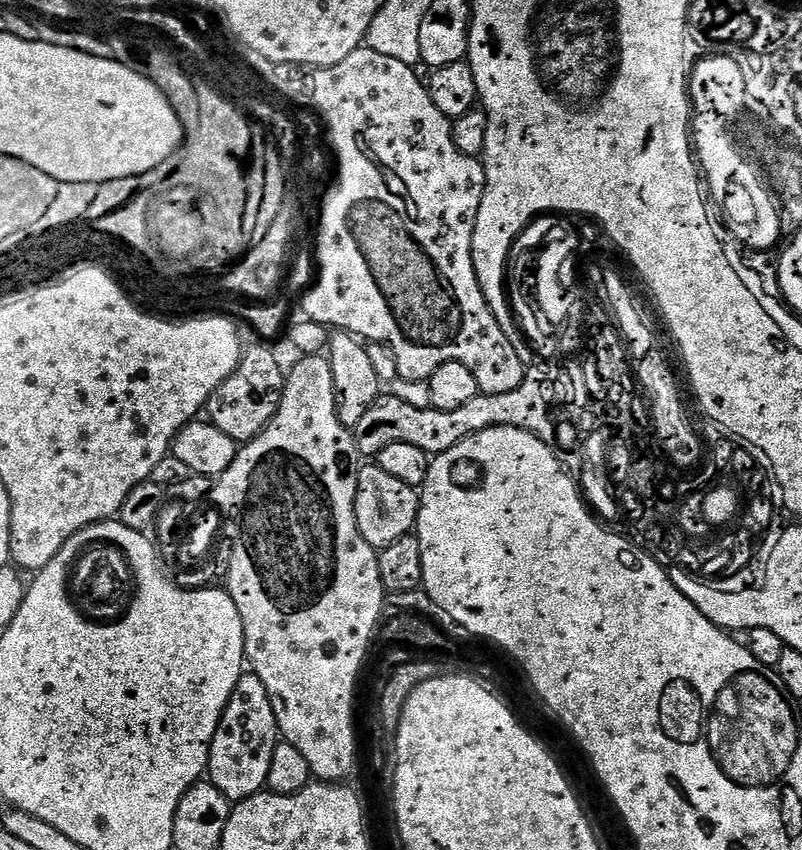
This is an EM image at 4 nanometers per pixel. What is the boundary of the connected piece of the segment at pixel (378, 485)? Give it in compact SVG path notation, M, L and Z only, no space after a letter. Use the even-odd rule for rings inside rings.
M374 462L365 463L361 467L356 495L356 517L358 528L362 530L362 538L366 538L372 548L383 550L411 533L416 527L419 509L420 494L417 489L386 474L386 470L382 470Z

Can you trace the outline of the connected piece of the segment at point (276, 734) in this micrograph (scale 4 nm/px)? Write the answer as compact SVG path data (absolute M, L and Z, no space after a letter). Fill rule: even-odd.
M250 670L245 671L238 686L234 686L234 694L230 694L230 702L214 734L208 755L207 779L233 802L265 791L270 762L274 759L274 750L281 740L280 727L274 718L274 706L270 702L270 694L266 694L262 678Z

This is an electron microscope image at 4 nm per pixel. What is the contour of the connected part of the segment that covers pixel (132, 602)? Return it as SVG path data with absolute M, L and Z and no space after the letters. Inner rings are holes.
M103 545L99 551L89 551L86 560L92 564L85 568L73 567L64 579L68 608L72 608L84 624L92 624L92 628L117 628L128 620L128 616L132 616L132 608L136 608L136 600L140 596L140 576L136 576L132 560L128 560L124 548L119 546Z

